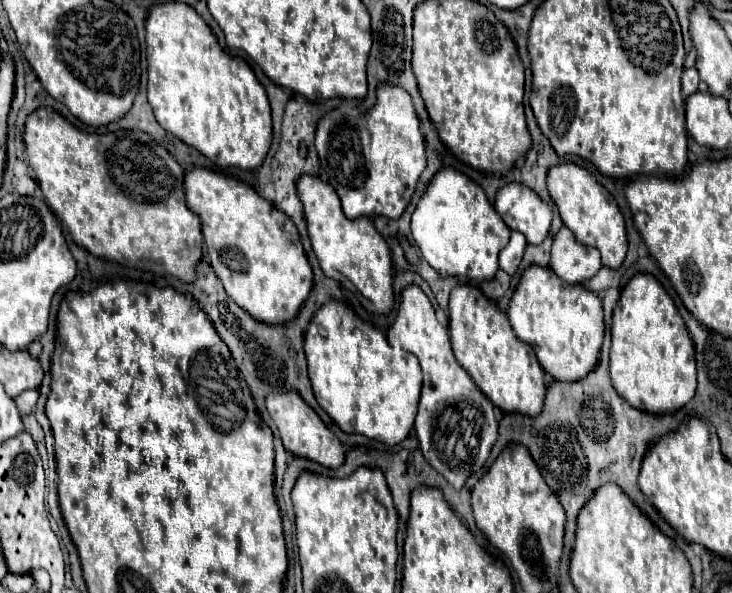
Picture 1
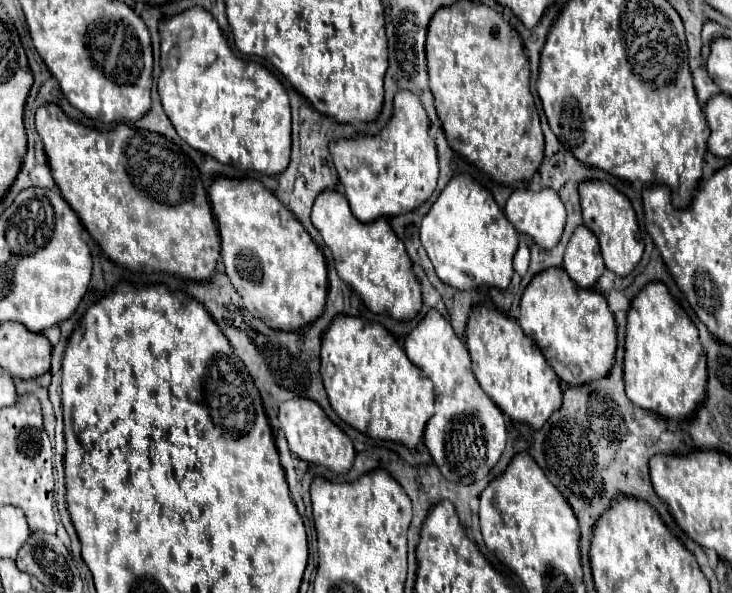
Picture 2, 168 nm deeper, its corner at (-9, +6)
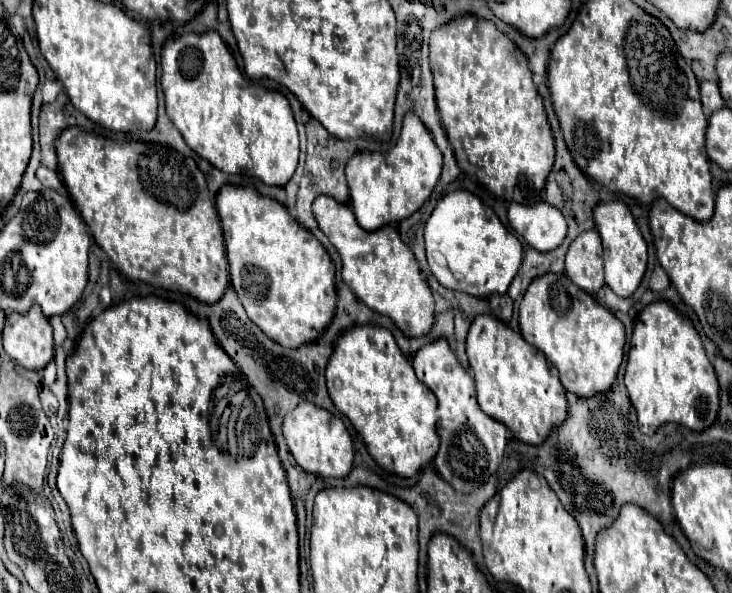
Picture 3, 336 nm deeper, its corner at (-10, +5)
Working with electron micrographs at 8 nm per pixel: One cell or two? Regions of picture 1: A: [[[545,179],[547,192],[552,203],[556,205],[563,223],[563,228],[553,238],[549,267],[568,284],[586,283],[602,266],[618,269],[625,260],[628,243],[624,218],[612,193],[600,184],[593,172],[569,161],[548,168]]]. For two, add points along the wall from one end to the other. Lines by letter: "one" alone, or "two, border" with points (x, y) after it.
A: two, border (563, 226), (565, 225), (568, 228), (579, 243), (593, 246), (599, 252), (603, 265)

